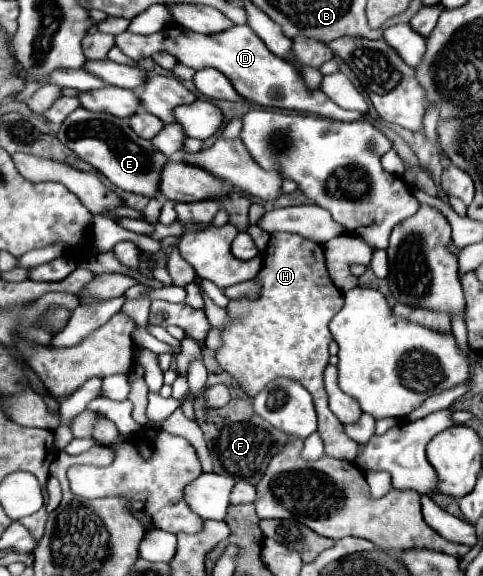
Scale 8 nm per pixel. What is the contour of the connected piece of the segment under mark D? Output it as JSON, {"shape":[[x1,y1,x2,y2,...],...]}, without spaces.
{"shape":[[170,23,162,31,154,35,134,35,134,33,120,33,116,37,116,45,122,49,124,55,132,57,134,61,140,61,144,57,152,57,154,53,166,51,174,55,180,63,200,71,206,67,214,67,220,73,224,73,234,89,248,101,262,105,262,107,278,107,288,111,300,111,300,113,314,113,320,117,336,119,336,121,358,121,362,117,360,111,346,111,338,107,330,97,326,97,322,91,308,91,298,71,286,63,284,59,276,57,266,49,266,45,256,37,256,33,248,25,234,25,226,31,204,35,194,33,190,29,184,29,182,25]]}

